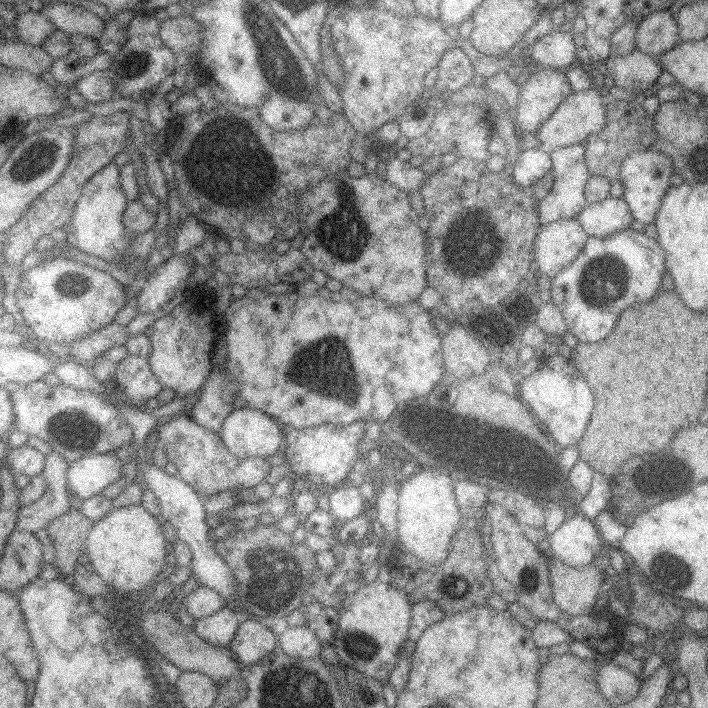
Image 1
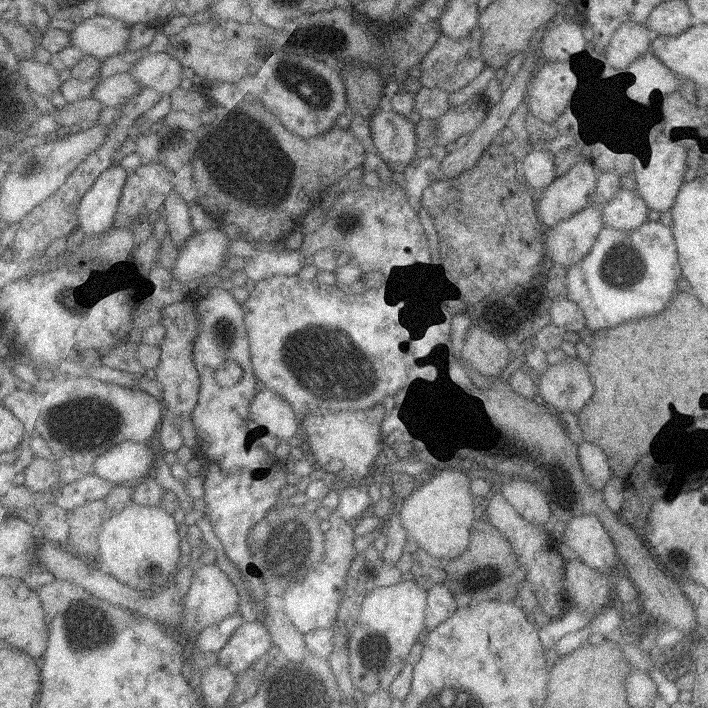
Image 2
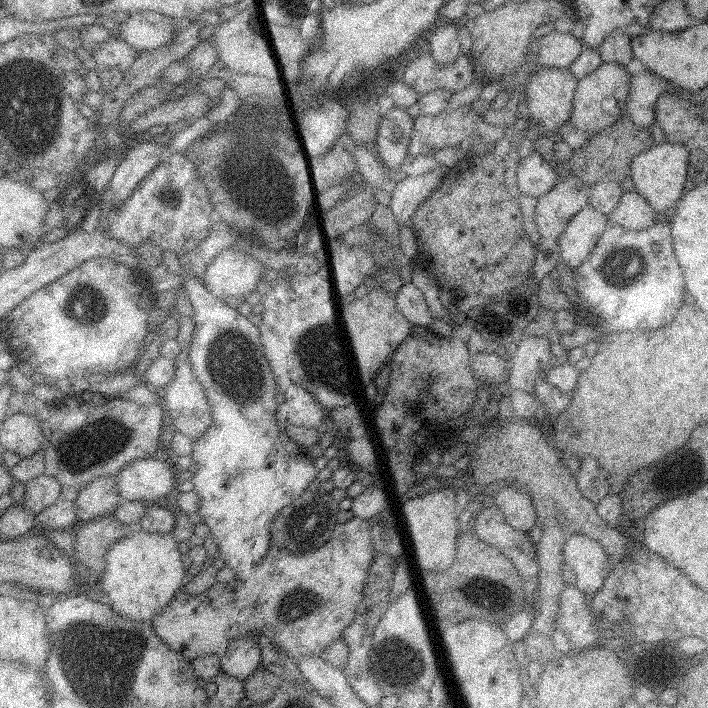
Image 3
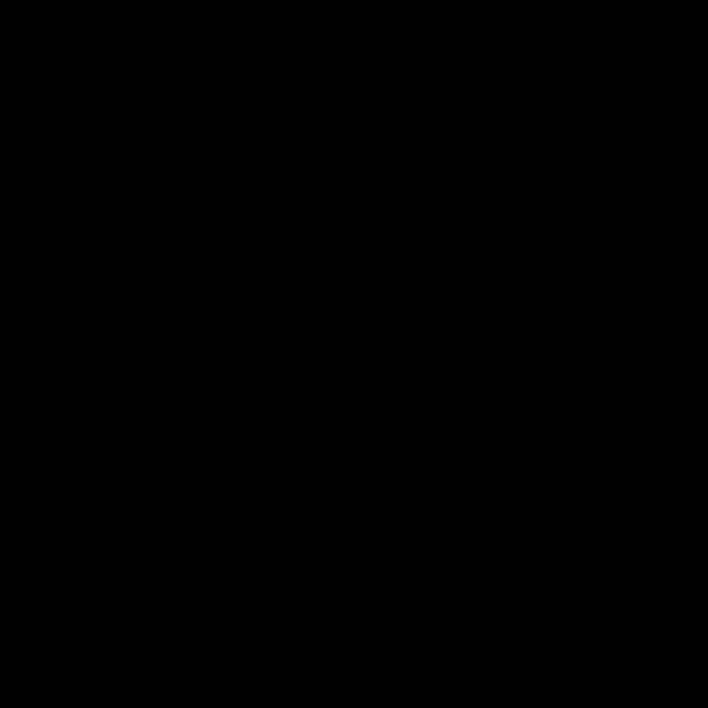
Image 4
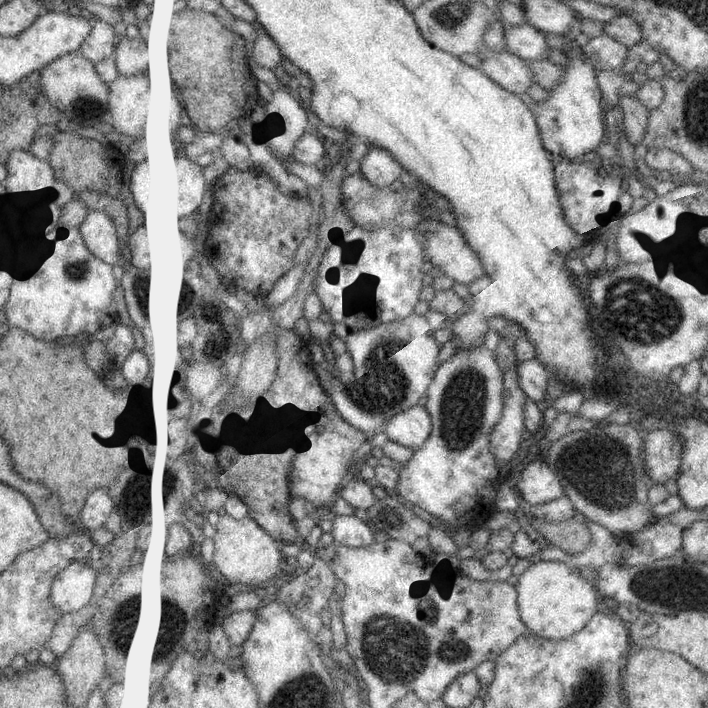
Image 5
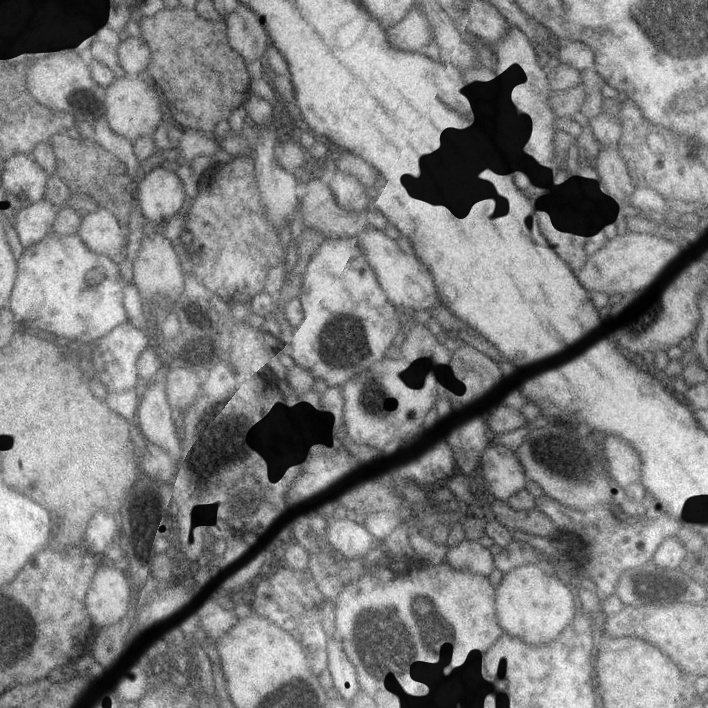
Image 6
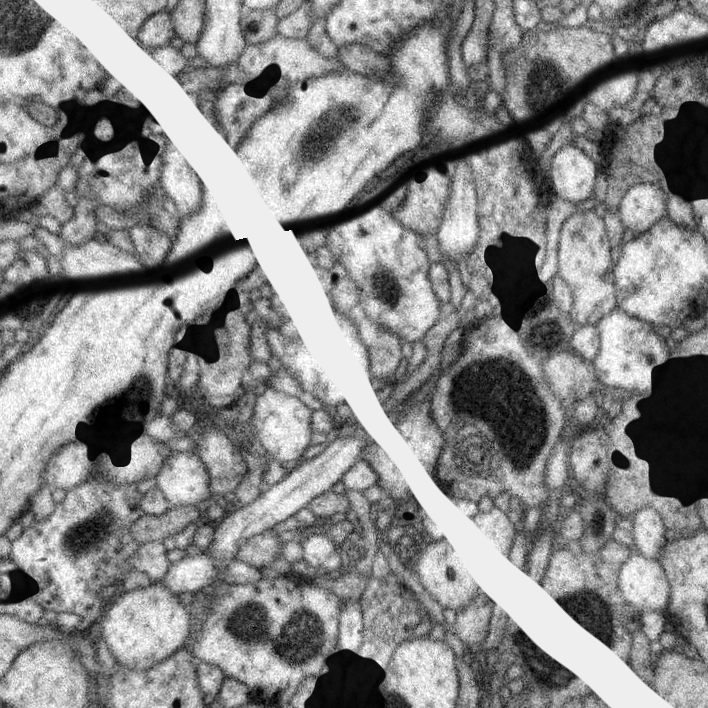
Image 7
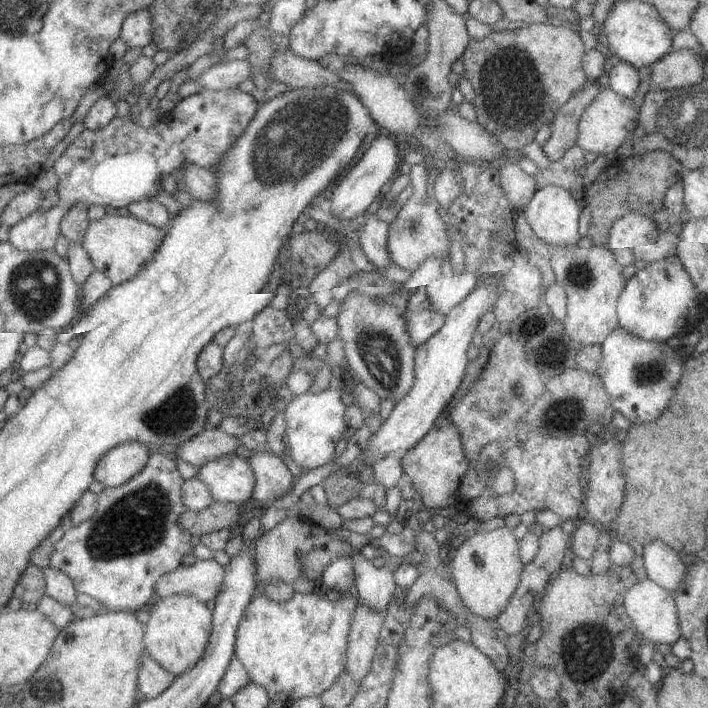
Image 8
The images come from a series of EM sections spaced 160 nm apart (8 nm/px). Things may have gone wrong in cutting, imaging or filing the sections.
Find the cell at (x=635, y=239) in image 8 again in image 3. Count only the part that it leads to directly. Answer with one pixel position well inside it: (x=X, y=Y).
(x=582, y=231)

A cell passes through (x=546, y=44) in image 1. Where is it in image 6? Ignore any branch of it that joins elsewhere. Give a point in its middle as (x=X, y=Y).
(x=135, y=54)

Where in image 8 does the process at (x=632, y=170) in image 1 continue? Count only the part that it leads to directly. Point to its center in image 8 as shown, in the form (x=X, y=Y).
(x=707, y=194)

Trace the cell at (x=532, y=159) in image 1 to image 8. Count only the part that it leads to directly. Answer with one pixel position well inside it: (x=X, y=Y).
(x=552, y=214)

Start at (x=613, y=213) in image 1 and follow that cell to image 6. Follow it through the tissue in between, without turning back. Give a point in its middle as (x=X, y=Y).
(x=34, y=223)

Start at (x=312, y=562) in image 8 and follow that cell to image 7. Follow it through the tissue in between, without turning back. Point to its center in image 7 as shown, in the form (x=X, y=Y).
(x=260, y=551)

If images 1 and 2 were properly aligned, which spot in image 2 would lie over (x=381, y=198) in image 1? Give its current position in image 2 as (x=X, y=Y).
(x=387, y=188)

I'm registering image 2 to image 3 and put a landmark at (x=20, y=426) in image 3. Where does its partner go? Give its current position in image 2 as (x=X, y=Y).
(x=10, y=428)

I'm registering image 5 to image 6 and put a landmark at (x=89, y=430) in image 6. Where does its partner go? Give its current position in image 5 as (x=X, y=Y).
(x=83, y=427)

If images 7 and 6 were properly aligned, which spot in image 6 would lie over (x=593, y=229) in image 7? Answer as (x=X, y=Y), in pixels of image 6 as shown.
(x=138, y=252)

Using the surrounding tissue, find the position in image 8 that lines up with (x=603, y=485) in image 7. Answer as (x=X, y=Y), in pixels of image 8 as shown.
(x=603, y=499)

